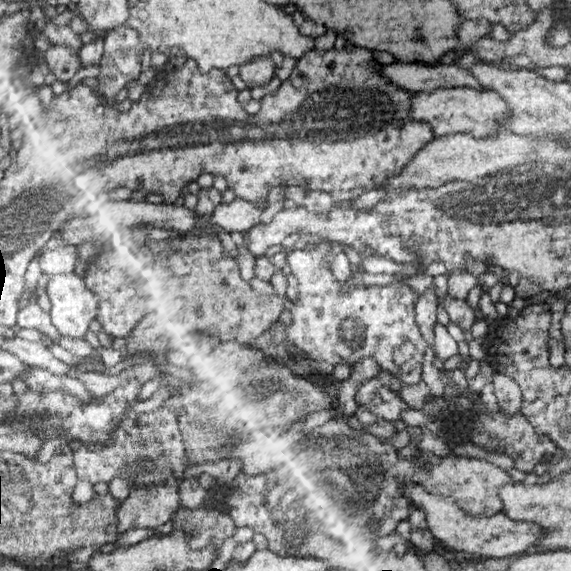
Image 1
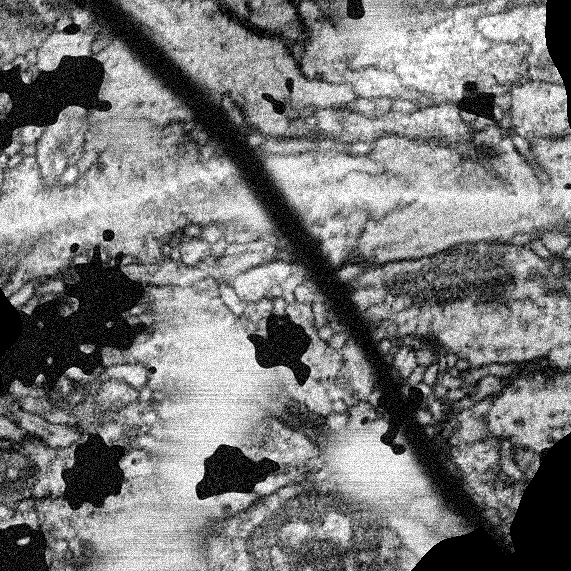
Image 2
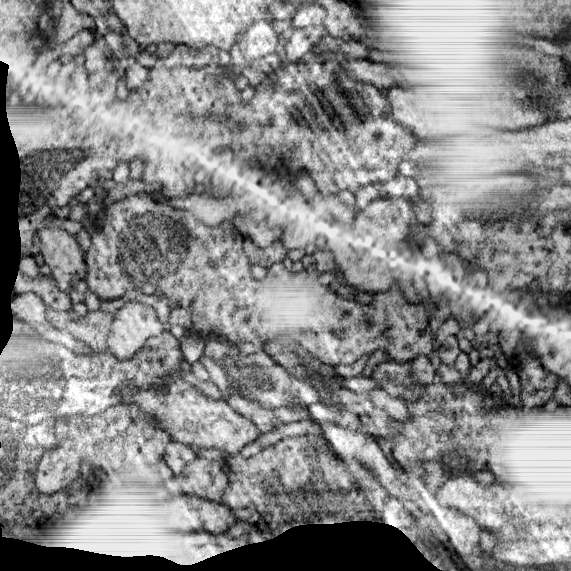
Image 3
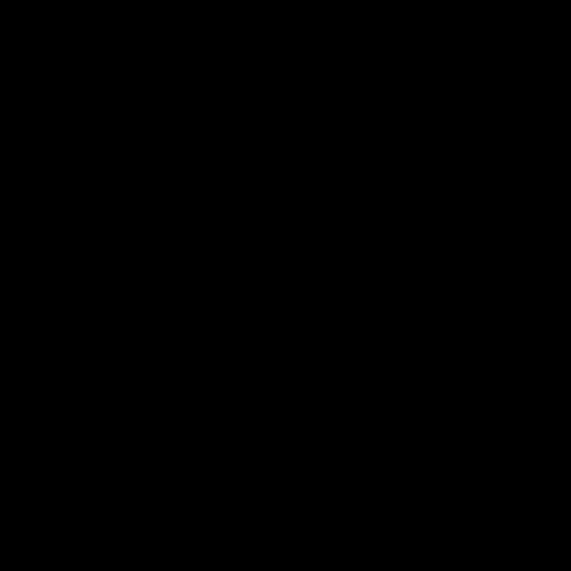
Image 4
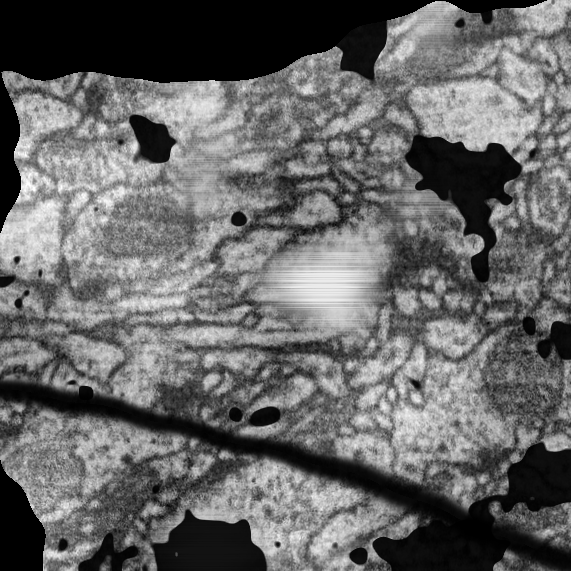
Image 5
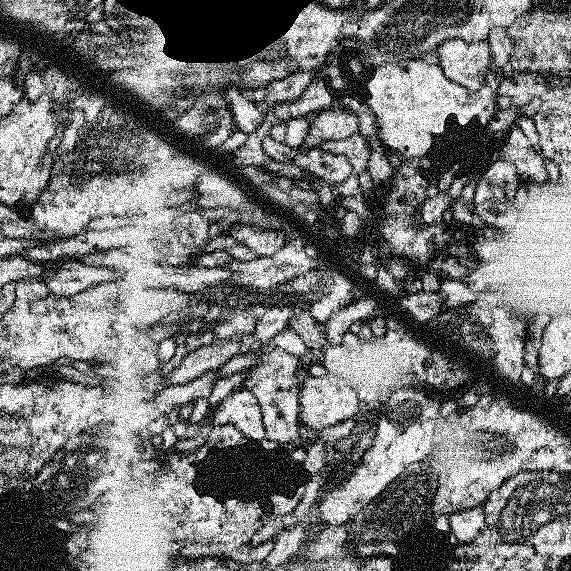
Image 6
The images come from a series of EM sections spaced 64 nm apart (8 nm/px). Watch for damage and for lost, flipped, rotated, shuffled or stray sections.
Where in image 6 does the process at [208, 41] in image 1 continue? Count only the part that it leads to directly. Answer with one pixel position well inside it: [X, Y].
[419, 114]

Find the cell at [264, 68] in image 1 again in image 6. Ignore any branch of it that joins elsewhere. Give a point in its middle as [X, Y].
[330, 124]

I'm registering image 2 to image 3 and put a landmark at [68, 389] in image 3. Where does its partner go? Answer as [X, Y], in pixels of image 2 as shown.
[41, 475]

